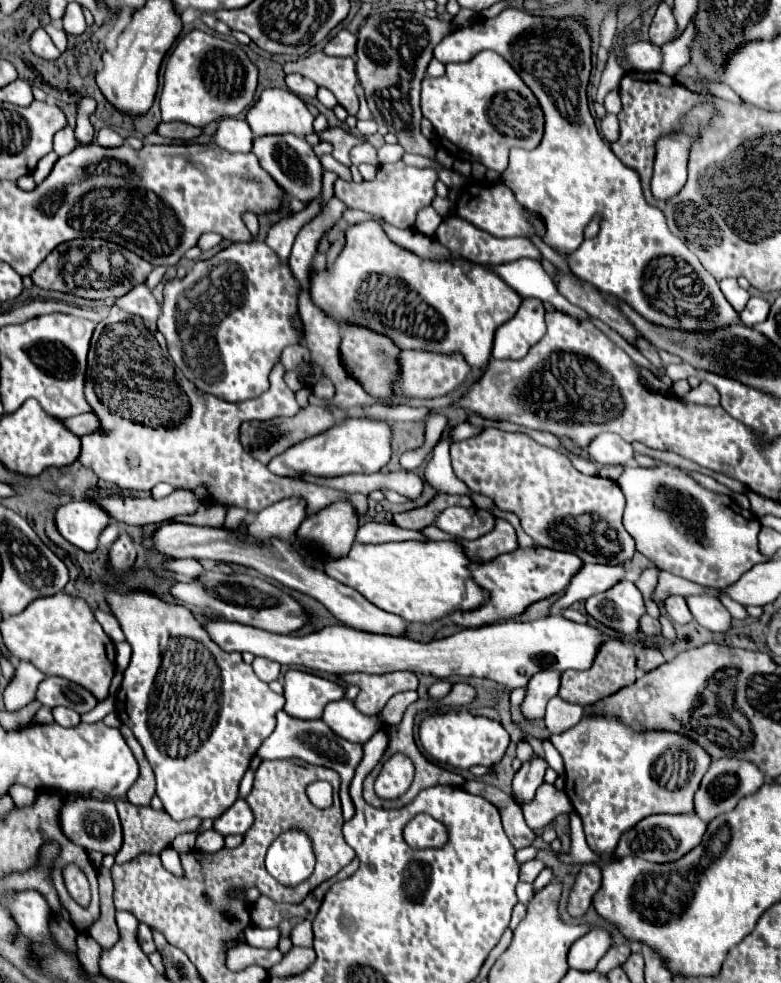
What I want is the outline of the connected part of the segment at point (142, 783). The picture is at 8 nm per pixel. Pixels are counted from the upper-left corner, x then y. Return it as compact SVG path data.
M121 726L119 730L125 736L125 742L129 744L131 752L137 758L137 764L139 764L139 776L137 776L139 780L135 780L133 786L129 788L127 800L131 804L137 804L137 806L149 806L149 802L151 802L151 798L155 794L155 776L153 776L153 770L151 770L151 766L149 766L149 762L147 762L147 758L143 754L141 744L133 736L133 732L127 726Z

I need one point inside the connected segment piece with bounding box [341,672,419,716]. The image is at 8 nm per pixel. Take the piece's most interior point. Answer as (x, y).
(375, 690)

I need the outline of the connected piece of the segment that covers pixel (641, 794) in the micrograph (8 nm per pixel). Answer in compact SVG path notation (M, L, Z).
M593 706L585 708L585 714L577 726L561 734L551 735L549 740L563 758L565 794L569 796L575 812L583 820L587 844L601 858L607 858L617 848L617 842L623 832L627 832L639 820L651 814L693 812L693 796L711 764L711 756L699 744L693 744L693 740L681 736L679 732L657 732L657 730L637 732L617 716L605 716L601 712L595 712Z

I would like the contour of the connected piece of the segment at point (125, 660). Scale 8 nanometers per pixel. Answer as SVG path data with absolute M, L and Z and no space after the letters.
M121 642L121 644L115 644L117 648L117 668L123 672L131 660L131 646L129 642Z

